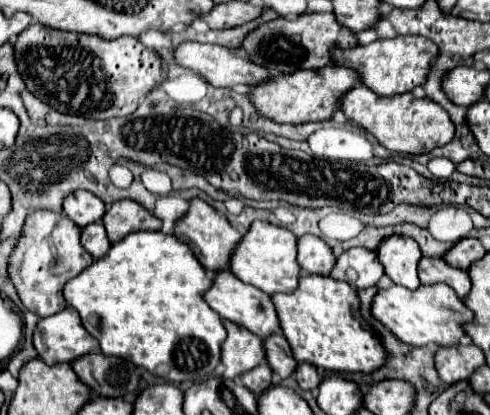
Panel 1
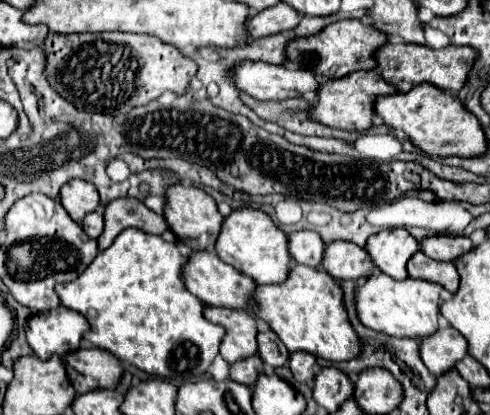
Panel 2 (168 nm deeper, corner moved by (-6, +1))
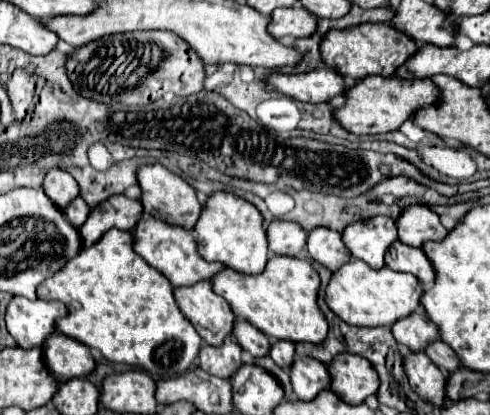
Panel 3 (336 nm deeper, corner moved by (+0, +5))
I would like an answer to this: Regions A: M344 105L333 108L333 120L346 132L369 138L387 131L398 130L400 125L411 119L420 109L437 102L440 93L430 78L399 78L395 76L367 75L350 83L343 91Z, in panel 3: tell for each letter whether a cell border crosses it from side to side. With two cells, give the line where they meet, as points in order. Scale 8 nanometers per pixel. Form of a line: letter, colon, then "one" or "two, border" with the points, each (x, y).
A: one

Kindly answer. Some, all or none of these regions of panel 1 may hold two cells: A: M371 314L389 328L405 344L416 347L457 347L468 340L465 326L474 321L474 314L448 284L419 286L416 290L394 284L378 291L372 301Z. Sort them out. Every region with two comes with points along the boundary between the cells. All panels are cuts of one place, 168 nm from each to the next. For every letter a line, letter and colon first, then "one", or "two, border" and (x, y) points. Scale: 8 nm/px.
A: one

